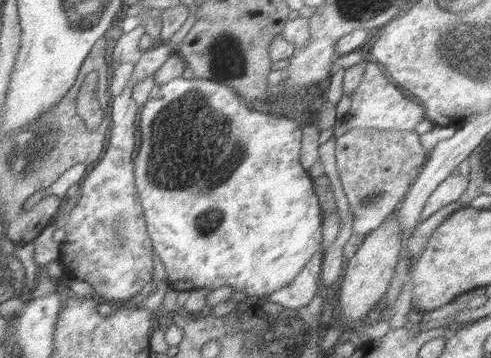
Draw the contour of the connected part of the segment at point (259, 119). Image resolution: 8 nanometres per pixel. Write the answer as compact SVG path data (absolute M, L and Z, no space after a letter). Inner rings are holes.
M179 77L159 89L141 113L141 149L135 165L155 253L165 265L173 291L227 285L233 291L245 291L247 297L263 299L289 287L309 261L325 251L325 209L315 179L301 165L303 147L303 125L251 109L237 87L215 79Z

